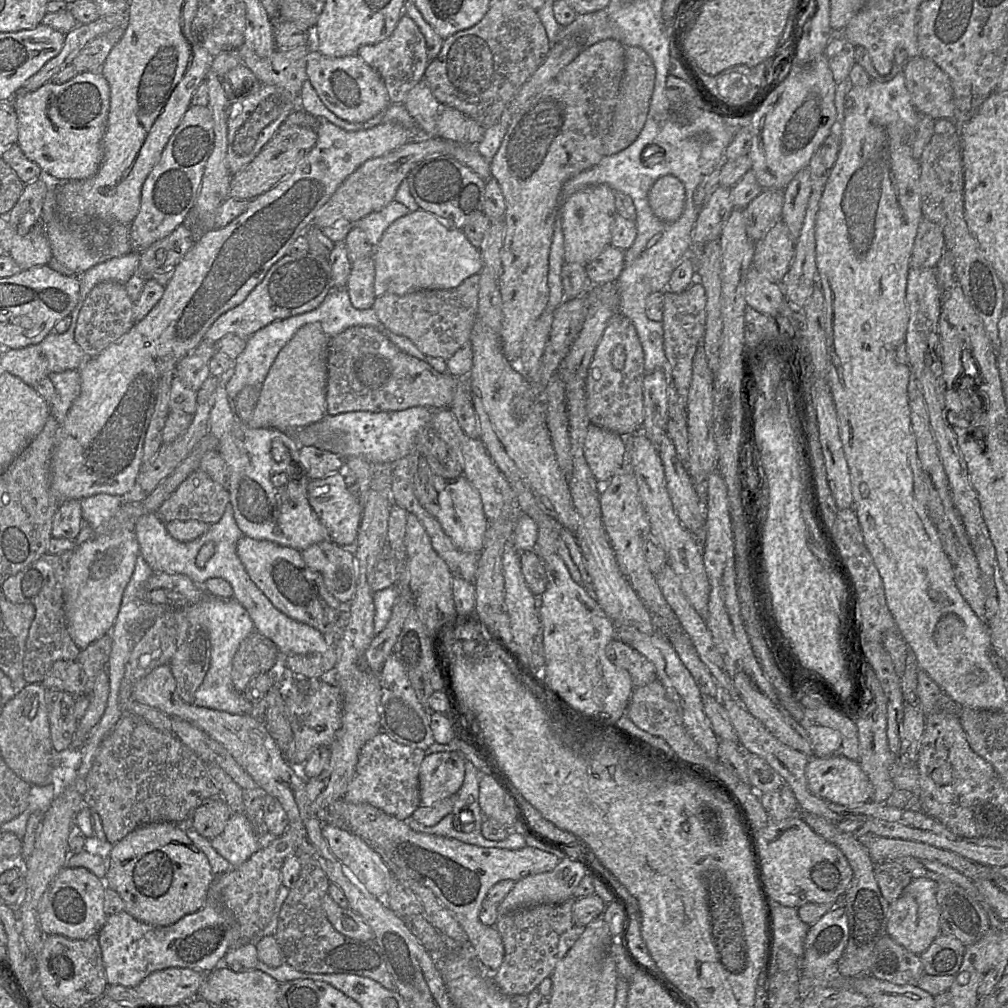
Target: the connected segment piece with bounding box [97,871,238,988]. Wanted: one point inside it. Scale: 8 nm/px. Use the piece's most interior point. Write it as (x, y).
(131, 950)

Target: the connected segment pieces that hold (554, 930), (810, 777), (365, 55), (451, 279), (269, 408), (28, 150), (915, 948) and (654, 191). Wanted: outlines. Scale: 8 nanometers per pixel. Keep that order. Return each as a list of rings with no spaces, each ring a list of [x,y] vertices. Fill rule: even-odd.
[[[575,898],[563,903],[544,904],[530,908],[518,909],[499,916],[495,928],[500,933],[504,945],[504,958],[499,969],[491,973],[495,985],[505,995],[528,995],[537,988],[543,979],[550,977],[556,964],[566,955],[582,934],[584,927],[577,926],[572,919],[572,907]]]
[[[845,756],[810,758],[806,778],[812,794],[839,805],[858,807],[873,799],[873,785],[859,760],[851,760]]]
[[[405,13],[393,33],[385,40],[361,46],[357,54],[383,79],[391,104],[403,104],[408,92],[424,79],[429,64],[425,37],[415,22]]]
[[[418,209],[395,220],[374,247],[375,298],[386,295],[405,295],[418,290],[447,290],[458,287],[464,280],[479,275],[484,267],[480,250],[475,248],[461,230],[446,227],[447,222],[434,214]]]
[[[318,322],[302,326],[281,349],[263,382],[249,428],[273,428],[293,433],[316,423],[326,414],[327,357],[330,338]]]
[[[100,71],[77,73],[69,81],[45,83],[37,90],[15,96],[17,145],[47,177],[58,182],[83,180],[93,176],[102,161],[102,139],[110,108],[110,89]]]
[[[925,877],[912,879],[889,908],[886,934],[917,955],[921,955],[941,933],[940,909],[936,899],[937,884]]]
[[[672,175],[660,177],[649,190],[648,202],[654,215],[662,222],[677,221],[685,205],[683,183]]]

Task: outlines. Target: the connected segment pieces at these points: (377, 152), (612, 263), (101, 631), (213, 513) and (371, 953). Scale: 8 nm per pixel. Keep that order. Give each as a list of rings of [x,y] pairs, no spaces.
[[[321,119],[316,144],[289,176],[261,195],[246,200],[246,210],[226,226],[210,230],[194,242],[175,266],[162,298],[151,311],[135,322],[122,338],[98,355],[88,357],[80,367],[80,394],[59,426],[52,453],[50,487],[59,502],[82,500],[100,493],[123,496],[131,491],[142,466],[144,441],[164,371],[176,370],[178,362],[200,344],[212,324],[247,298],[271,266],[287,255],[292,243],[305,234],[318,210],[350,174],[367,160],[383,156],[420,137],[424,135],[419,128],[410,131],[394,122],[381,123],[366,130],[345,131]]]
[[[611,245],[584,266],[592,285],[615,283],[624,266],[624,251]]]
[[[135,531],[96,532],[92,538],[78,544],[74,549],[64,578],[64,610],[69,635],[81,650],[111,632],[121,607],[124,590],[140,554]]]
[[[198,469],[163,502],[157,514],[165,523],[194,520],[212,524],[222,518],[228,504],[228,489]]]
[[[298,852],[301,865],[299,879],[284,901],[275,932],[287,964],[297,971],[322,974],[352,974],[375,980],[388,990],[396,990],[378,945],[347,937],[332,926],[326,917],[322,900],[331,884],[319,862],[311,855]]]

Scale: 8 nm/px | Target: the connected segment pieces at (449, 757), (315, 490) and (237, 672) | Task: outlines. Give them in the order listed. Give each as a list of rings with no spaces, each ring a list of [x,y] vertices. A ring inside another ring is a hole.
[[[456,750],[426,755],[419,772],[420,806],[454,796],[463,784],[465,763]]]
[[[343,469],[320,479],[310,480],[307,487],[309,504],[326,527],[329,538],[340,546],[351,546],[355,543],[363,513],[363,506],[348,491]]]
[[[257,631],[251,632],[239,645],[233,658],[231,679],[238,693],[244,692],[252,678],[268,673],[284,657],[277,645]]]

